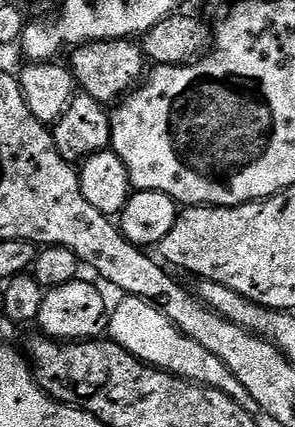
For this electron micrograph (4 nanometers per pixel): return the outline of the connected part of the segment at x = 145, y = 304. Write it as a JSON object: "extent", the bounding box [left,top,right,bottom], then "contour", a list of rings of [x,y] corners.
{"extent":[107,295,238,393],"contour":[[[122,295],[120,299],[112,309],[107,329],[108,335],[116,344],[123,346],[144,363],[153,360],[180,372],[189,372],[190,376],[198,379],[199,384],[207,384],[210,388],[220,388],[222,392],[232,393],[238,387],[237,379],[229,372],[227,366],[215,354],[205,350],[199,342],[193,342],[191,338],[184,336],[154,301],[126,295]]]}

